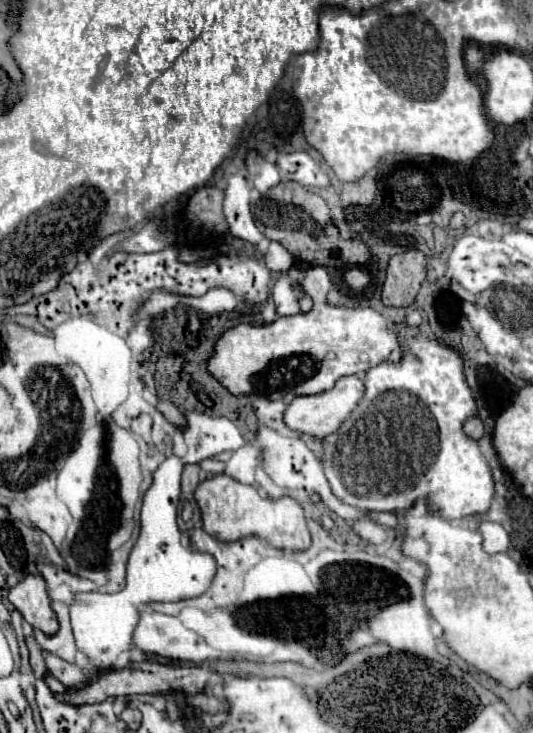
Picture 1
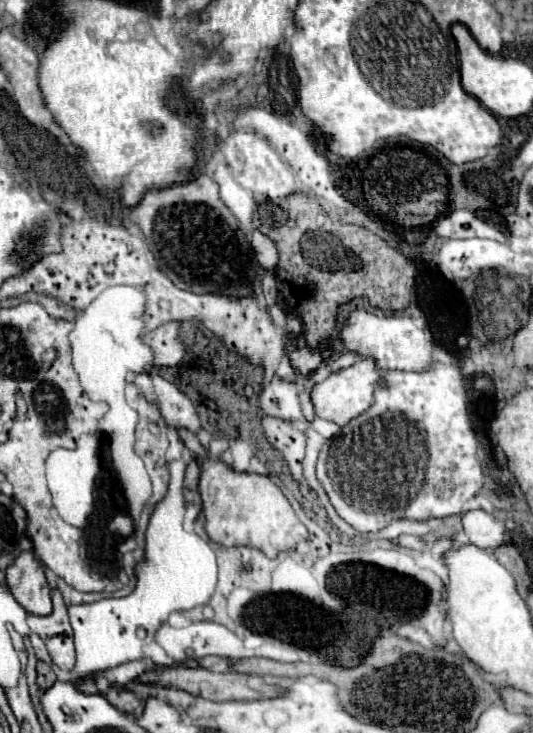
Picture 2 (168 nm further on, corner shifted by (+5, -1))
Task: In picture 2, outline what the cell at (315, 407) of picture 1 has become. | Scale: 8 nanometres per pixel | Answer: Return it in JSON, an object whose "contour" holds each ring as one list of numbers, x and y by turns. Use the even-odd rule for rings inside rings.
{"contour":[[371,358,359,360,353,366,341,370,341,372,335,372,335,374,327,376,323,382,317,382,313,386,311,402,315,406,315,416,343,426,349,420,363,414,371,406,373,392,375,392,377,386,379,386,379,372,375,368,375,362]]}

